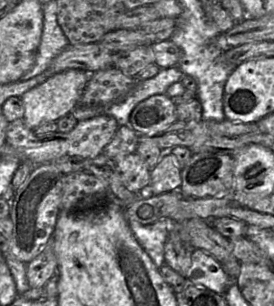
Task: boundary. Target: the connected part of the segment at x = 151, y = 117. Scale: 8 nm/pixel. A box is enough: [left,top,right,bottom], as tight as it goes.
[128,94,176,137]

